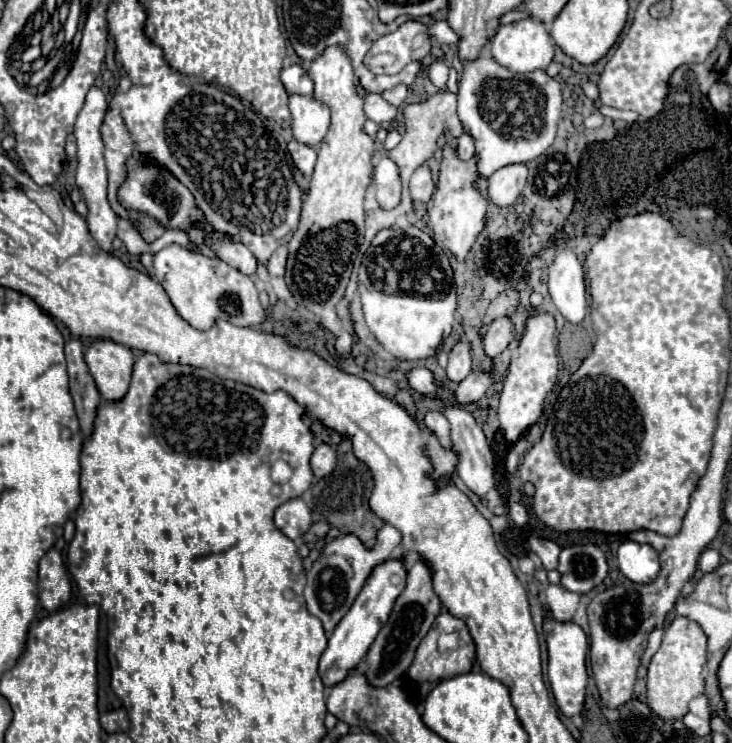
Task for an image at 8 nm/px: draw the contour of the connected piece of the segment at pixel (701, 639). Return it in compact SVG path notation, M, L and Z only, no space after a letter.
M677 616L665 630L661 648L651 658L647 670L647 704L663 720L679 720L687 714L689 702L705 692L703 668L707 664L707 636L689 618Z

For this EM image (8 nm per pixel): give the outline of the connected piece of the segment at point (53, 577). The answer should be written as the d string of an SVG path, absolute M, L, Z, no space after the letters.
M51 548L41 560L39 560L39 600L41 606L49 612L63 608L71 598L71 584L69 576L63 564L61 554Z

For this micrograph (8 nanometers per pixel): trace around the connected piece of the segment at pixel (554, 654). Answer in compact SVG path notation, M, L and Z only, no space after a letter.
M545 620L543 624L545 632L545 642L547 642L547 680L550 690L553 692L553 698L559 706L559 710L565 716L577 716L583 710L585 704L585 688L587 688L587 636L585 632L573 624L573 622L555 622L555 620Z

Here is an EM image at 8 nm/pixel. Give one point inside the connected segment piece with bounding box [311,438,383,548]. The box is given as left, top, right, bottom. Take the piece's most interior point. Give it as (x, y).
(342, 498)

